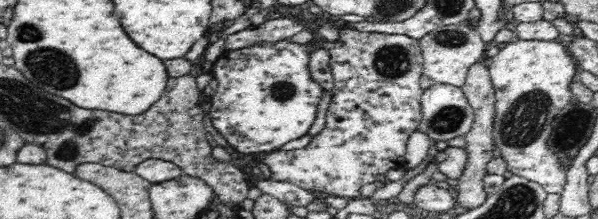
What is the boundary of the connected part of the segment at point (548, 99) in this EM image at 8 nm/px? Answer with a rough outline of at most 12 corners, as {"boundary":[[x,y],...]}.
{"boundary":[[516,38],[488,69],[508,170],[561,194],[553,119],[581,70],[559,40]]}

